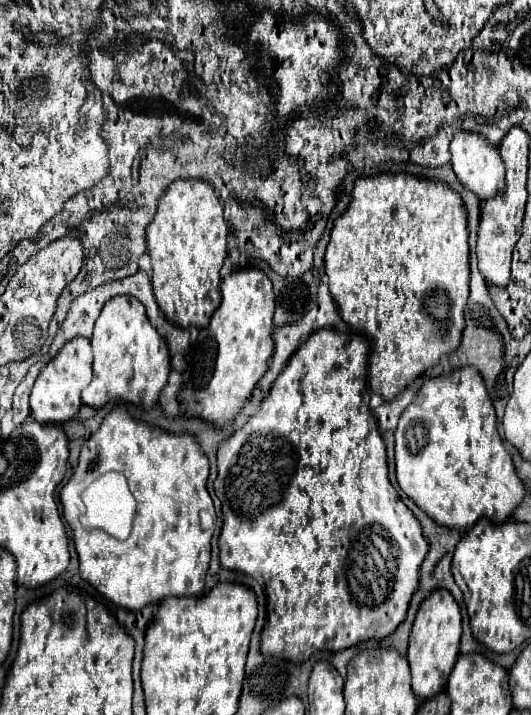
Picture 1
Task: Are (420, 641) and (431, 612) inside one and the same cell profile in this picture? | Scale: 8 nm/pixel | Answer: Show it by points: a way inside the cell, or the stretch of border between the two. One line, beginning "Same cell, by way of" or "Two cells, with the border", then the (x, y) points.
Same cell, by way of (423, 619)

